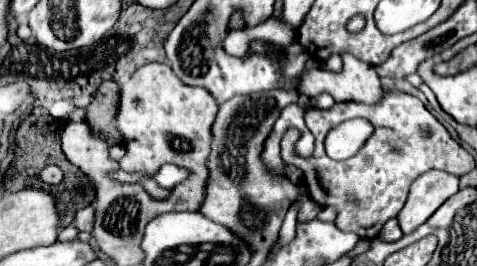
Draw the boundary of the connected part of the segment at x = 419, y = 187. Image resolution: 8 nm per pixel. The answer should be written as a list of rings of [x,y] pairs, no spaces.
[[[427,171],[419,175],[413,185],[409,199],[397,215],[401,231],[411,233],[423,225],[451,195],[459,191],[459,177],[445,171]]]

